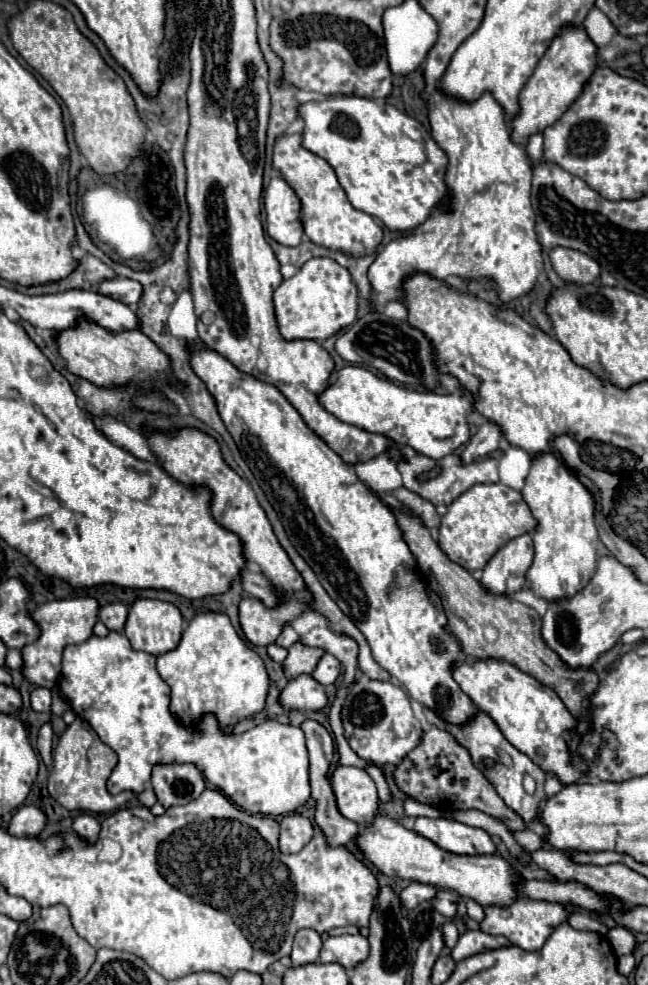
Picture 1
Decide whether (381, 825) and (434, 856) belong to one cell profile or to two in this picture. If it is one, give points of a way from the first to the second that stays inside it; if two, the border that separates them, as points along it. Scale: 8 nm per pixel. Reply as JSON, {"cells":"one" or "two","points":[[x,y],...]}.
{"cells":"one","points":[[411,846],[417,861]]}

